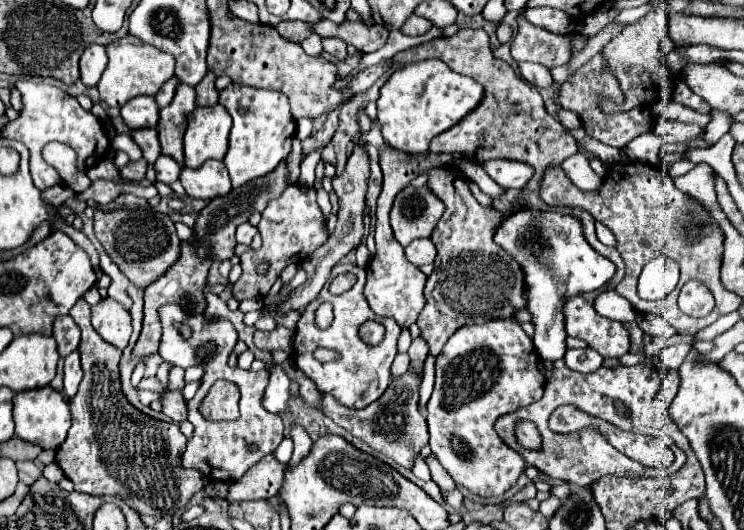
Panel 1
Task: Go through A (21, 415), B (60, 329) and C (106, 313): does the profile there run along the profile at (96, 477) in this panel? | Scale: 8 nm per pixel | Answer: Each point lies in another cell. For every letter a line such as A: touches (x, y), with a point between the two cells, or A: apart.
A: touches (70, 423)
B: touches (79, 329)
C: touches (99, 334)

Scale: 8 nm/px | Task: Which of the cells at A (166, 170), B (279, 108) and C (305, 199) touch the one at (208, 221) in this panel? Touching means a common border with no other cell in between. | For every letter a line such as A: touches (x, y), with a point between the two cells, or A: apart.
A: apart
B: touches (260, 176)
C: touches (274, 198)

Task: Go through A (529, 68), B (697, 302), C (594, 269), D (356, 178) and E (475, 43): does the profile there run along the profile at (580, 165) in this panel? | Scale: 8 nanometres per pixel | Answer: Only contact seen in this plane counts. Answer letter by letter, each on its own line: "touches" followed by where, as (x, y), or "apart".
A: apart
B: apart
C: apart
D: apart
E: touches (567, 157)

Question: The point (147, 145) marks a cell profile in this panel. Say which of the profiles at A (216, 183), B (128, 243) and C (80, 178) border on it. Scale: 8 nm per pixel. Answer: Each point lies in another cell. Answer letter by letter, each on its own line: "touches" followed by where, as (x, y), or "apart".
A: apart
B: apart
C: apart

